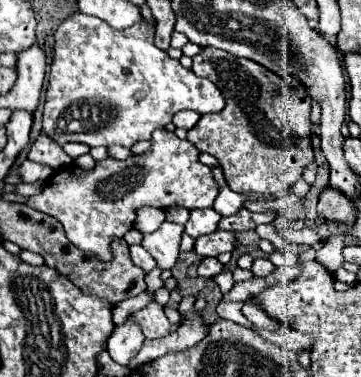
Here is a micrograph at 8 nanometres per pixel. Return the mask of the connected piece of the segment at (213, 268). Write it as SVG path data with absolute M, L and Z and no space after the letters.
M204 258L200 262L200 266L198 266L198 276L202 276L202 278L214 278L216 274L222 272L222 268L224 266L220 264L218 258Z

